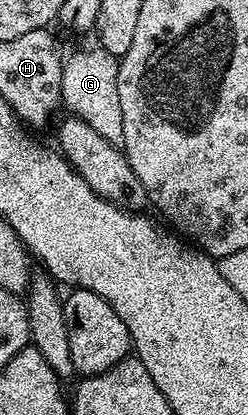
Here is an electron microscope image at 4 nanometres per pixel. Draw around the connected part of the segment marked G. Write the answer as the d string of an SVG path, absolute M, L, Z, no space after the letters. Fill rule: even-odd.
M100 49L94 51L73 51L64 56L61 102L72 114L77 115L95 133L107 137L107 141L123 144L123 112L119 106L119 85L117 84L118 56Z

